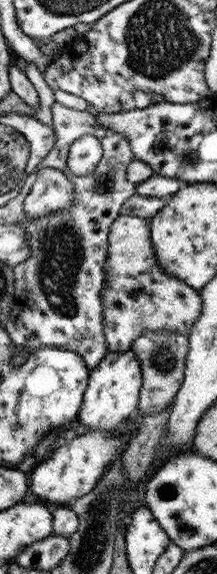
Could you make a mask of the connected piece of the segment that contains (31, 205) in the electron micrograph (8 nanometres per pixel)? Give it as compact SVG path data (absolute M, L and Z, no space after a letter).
M55 168L39 169L24 201L27 222L37 222L43 215L68 209L74 202L74 190L68 176Z

